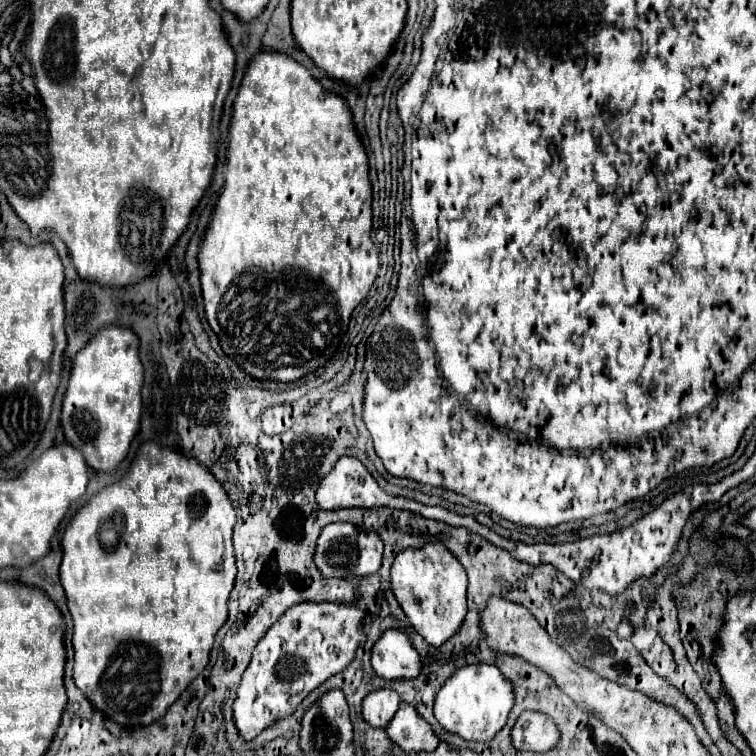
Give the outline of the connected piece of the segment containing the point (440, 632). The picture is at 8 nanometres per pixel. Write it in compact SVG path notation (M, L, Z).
M441 542L401 550L391 568L391 588L411 626L431 646L441 646L461 628L467 614L467 572Z

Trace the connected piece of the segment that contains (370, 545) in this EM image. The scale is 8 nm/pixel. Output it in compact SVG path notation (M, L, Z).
M333 522L327 524L319 536L315 564L325 578L341 578L341 576L369 576L375 574L383 560L383 540L375 530L365 530L355 526L353 522Z

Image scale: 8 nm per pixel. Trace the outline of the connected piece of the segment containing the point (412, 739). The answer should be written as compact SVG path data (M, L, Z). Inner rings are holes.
M401 702L401 708L387 726L387 734L397 746L405 748L407 752L429 752L441 742L431 724L421 718L411 704L405 702Z

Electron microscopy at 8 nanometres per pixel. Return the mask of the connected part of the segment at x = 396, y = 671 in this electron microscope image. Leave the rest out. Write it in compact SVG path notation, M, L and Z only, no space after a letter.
M387 630L373 648L371 664L385 680L417 678L423 670L423 658L401 630Z

